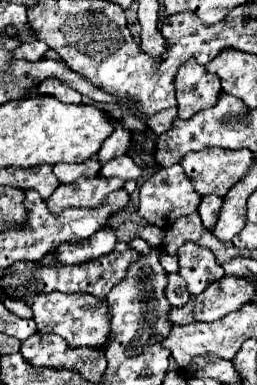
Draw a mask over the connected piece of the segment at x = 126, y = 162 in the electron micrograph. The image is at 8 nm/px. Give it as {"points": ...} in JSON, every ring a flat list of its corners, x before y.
{"points":[[120,155,102,167,102,177,120,177,124,181,136,181,142,175,142,167,128,155]]}

